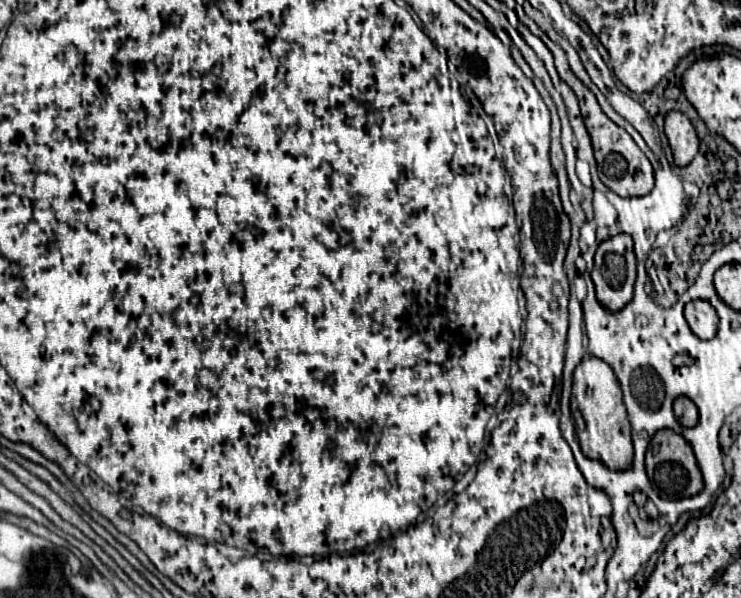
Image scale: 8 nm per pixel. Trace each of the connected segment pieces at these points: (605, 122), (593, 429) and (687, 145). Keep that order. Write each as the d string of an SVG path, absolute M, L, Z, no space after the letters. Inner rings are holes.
M580 83L580 87L576 87L576 93L582 95L578 97L580 99L580 105L582 105L582 115L584 115L584 125L588 129L588 135L592 139L592 147L594 147L594 157L596 157L596 163L598 163L598 175L600 175L600 181L612 189L616 195L620 197L642 197L642 195L648 195L654 187L654 175L652 175L652 165L648 161L648 157L640 151L640 147L634 143L634 139L624 131L620 129L614 121L610 121L600 105L596 103L596 97Z
M596 357L582 361L582 375L586 391L582 397L572 397L572 417L576 423L576 435L582 447L582 453L588 459L604 463L608 469L624 471L632 467L634 447L630 437L630 421L626 415L626 407L622 403L622 389L612 373L612 369ZM578 415L578 417L576 417Z
M670 111L666 115L666 135L674 153L674 163L686 167L698 153L698 137L686 115Z

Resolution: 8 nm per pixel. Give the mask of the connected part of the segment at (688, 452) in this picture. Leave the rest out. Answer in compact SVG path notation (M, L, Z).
M662 429L654 435L646 451L646 471L648 471L654 491L662 499L686 499L686 497L698 495L704 489L704 479L702 479L702 473L700 473L700 467L696 463L690 443L682 435L670 429Z

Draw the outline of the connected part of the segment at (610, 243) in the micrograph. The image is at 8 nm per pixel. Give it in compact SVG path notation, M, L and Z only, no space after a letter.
M624 233L600 243L598 253L594 257L592 281L596 285L596 297L608 311L624 309L634 297L634 281L636 281L636 257L632 251L632 239Z

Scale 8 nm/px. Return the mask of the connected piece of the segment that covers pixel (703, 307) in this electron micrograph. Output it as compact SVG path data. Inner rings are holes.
M690 301L684 305L684 317L692 333L700 339L712 339L716 335L718 315L708 301Z

